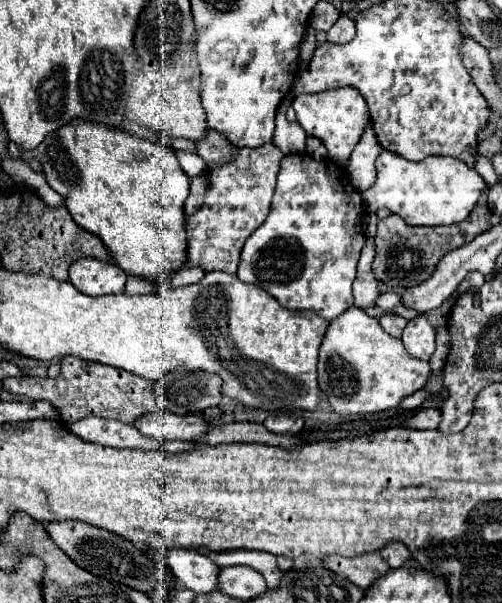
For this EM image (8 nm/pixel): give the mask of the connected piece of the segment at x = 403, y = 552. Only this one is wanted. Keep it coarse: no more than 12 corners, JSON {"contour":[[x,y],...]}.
{"contour":[[389,543],[379,555],[395,569],[411,555],[403,543]]}

